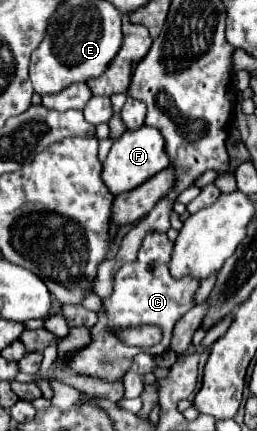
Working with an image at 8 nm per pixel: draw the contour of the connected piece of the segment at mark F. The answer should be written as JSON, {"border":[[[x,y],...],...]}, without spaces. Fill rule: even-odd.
{"border":[[[141,127],[137,131],[123,133],[119,139],[115,139],[107,159],[103,161],[101,181],[105,183],[105,187],[113,195],[117,195],[117,193],[131,191],[131,189],[139,187],[149,177],[163,171],[167,165],[169,165],[169,157],[165,153],[165,141],[163,141],[161,133],[157,129],[153,129],[153,127]]]}

